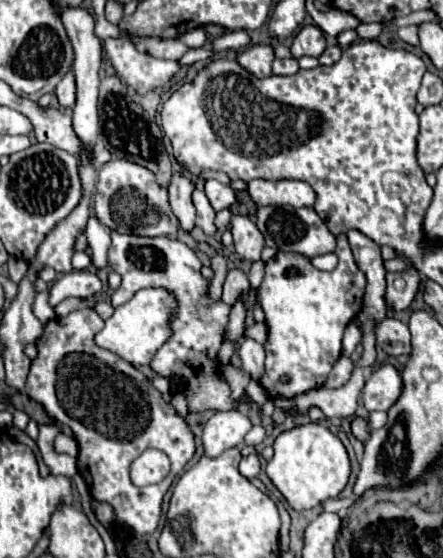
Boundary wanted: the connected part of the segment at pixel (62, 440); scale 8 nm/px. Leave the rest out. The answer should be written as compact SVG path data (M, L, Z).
M58 434L58 436L56 436L54 448L56 448L58 452L68 454L68 456L74 456L74 458L78 456L78 444L76 444L76 440L74 440L74 438L68 438L68 436L64 436L64 434Z

